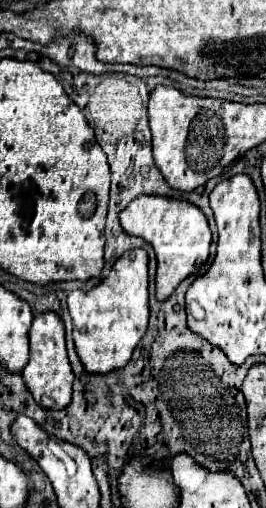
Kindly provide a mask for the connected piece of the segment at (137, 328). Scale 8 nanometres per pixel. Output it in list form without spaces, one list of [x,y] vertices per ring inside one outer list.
[[[136,249],[132,255],[122,255],[110,269],[110,275],[94,285],[90,291],[82,293],[82,289],[74,289],[68,293],[68,311],[74,321],[74,345],[76,353],[90,373],[108,373],[114,369],[122,369],[130,357],[134,347],[140,343],[142,335],[146,333],[150,307],[148,307],[148,255],[144,249]]]

